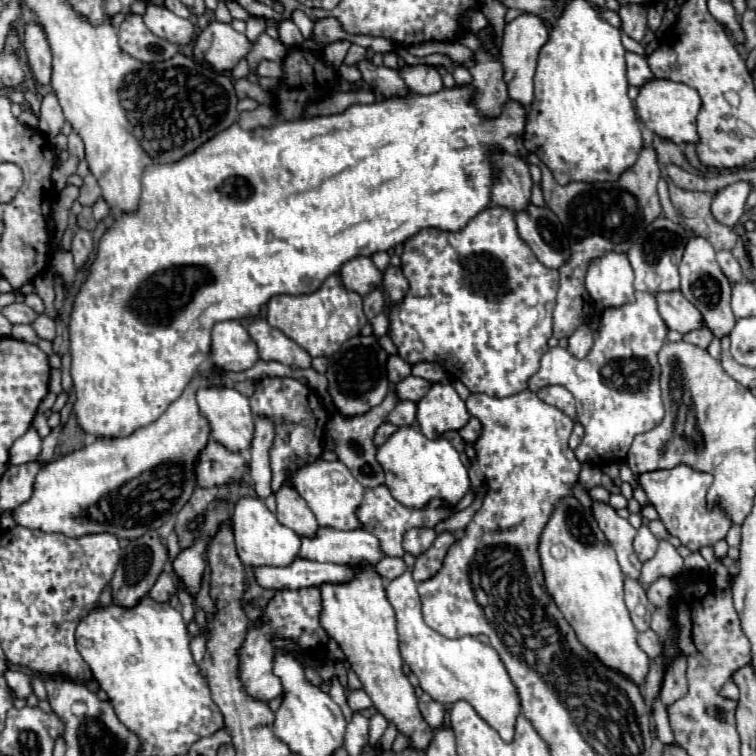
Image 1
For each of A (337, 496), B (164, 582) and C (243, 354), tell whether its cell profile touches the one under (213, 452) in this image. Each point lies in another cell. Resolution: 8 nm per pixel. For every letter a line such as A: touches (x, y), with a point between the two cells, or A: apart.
A: apart
B: apart
C: apart

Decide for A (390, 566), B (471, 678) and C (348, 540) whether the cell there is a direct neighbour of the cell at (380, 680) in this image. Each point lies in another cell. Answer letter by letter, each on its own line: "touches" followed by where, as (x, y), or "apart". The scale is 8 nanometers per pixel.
A: touches (379, 574)
B: touches (396, 625)
C: touches (362, 562)

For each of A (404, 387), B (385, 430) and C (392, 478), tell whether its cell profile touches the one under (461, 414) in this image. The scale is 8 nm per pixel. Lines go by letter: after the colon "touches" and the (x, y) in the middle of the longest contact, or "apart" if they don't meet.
A: touches (425, 393)
B: apart
C: touches (425, 433)

